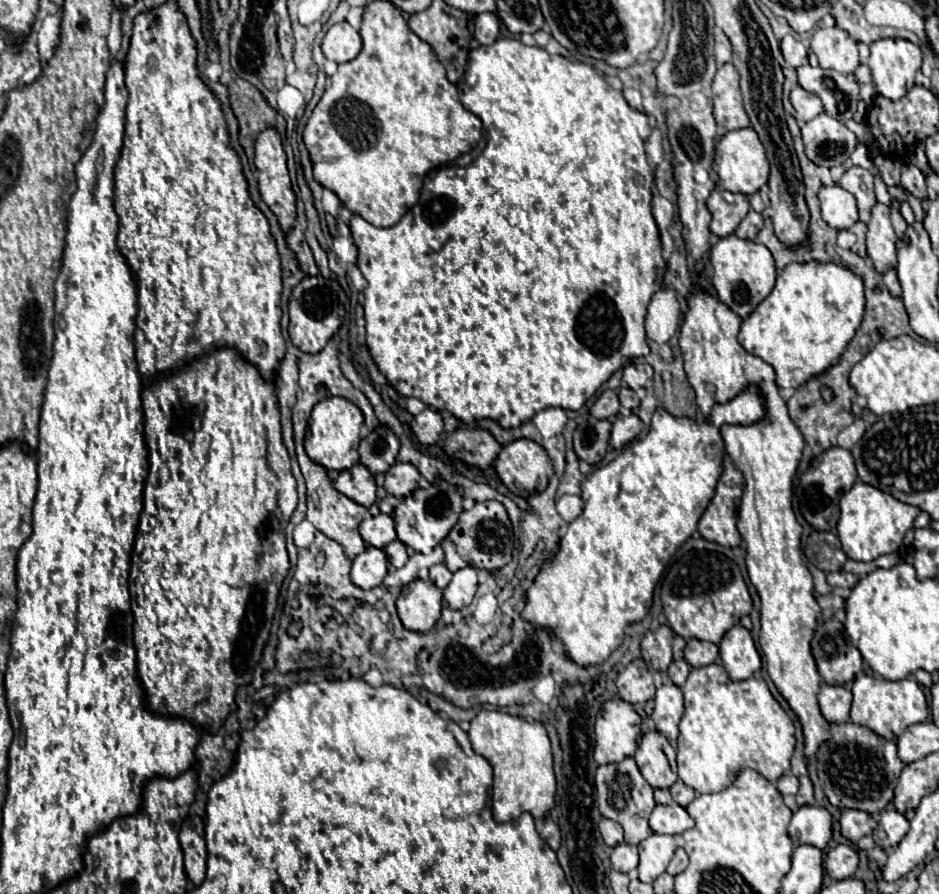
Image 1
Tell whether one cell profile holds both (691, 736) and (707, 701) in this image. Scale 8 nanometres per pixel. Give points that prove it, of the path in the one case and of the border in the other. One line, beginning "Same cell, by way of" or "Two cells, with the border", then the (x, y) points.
Same cell, by way of (703, 742)

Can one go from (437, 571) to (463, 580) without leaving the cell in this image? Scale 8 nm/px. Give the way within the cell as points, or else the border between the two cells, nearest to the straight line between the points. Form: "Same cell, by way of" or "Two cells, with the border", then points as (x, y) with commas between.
Two cells, with the border (443, 589), (445, 589), (449, 585), (449, 582), (452, 580), (453, 574)

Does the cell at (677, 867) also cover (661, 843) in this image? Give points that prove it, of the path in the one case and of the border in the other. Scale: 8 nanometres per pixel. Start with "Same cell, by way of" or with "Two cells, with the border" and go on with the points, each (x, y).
Two cells, with the border (666, 873), (667, 868), (669, 867), (669, 864), (673, 861), (675, 852), (677, 851), (677, 848), (680, 845)

